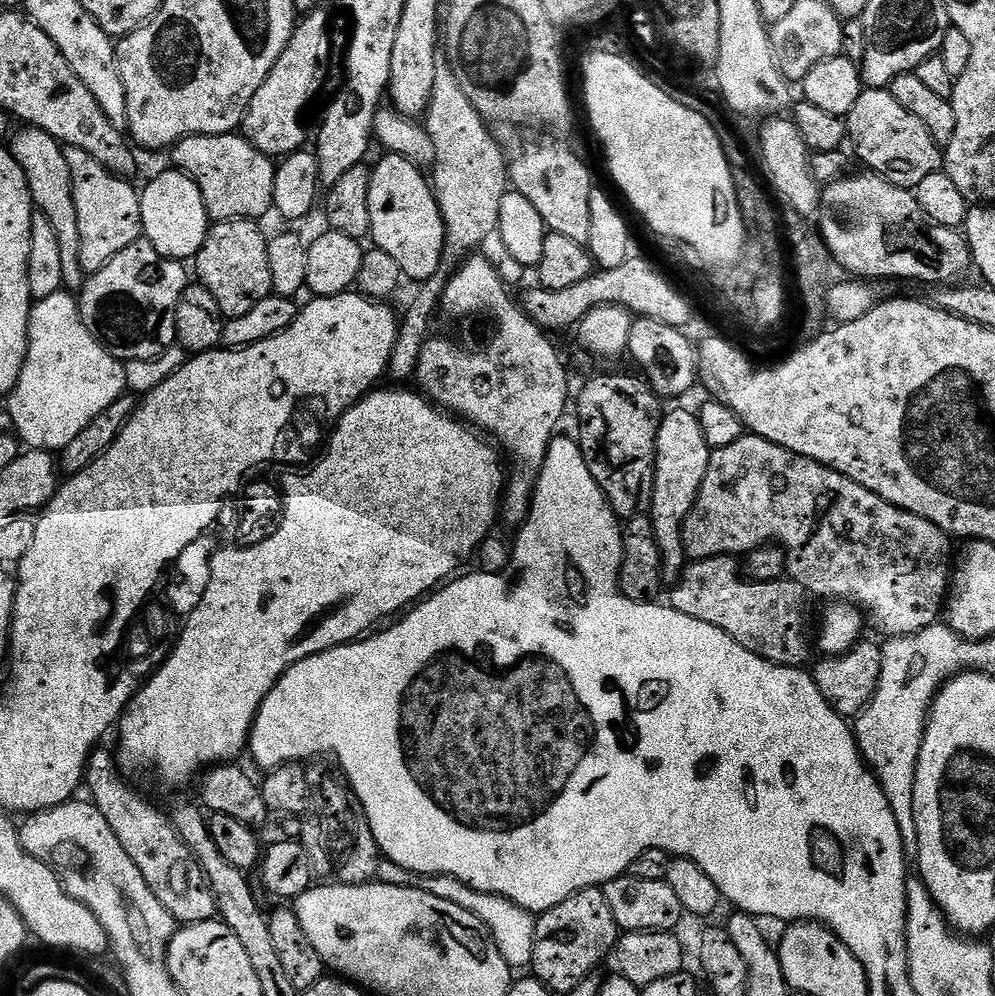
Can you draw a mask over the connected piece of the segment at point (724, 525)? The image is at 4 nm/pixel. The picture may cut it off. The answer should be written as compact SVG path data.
M745 434L734 442L730 442L728 446L722 446L713 451L710 466L706 470L706 478L702 482L702 490L698 494L690 514L684 520L684 547L689 557L703 558L721 554L737 554L736 552L747 554L769 542L778 542L780 547L787 551L788 567L786 572L791 579L797 580L813 597L825 596L828 602L851 602L855 604L861 612L866 614L871 623L872 620L876 623L877 630L884 635L884 638L918 634L922 630L926 630L931 624L937 623L945 611L948 585L952 579L954 567L953 541L948 533L943 532L934 522L930 522L913 512L907 512L905 508L899 508L897 504L892 504L888 500L883 500L878 494L866 490L866 486L862 486L857 480L843 476L834 468L827 468L825 464L820 464L816 460L799 456L797 452L791 452L790 449L770 442L761 436Z

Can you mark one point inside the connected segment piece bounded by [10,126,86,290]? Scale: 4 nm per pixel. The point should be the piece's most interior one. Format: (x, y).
(43, 158)

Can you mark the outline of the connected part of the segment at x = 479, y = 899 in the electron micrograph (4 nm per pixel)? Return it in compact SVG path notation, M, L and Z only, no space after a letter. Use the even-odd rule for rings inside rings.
M438 876L423 881L422 887L425 892L434 894L446 902L452 902L454 906L460 906L470 914L474 914L481 922L488 927L488 932L495 940L502 958L506 958L508 967L513 970L519 968L527 969L532 963L532 951L538 939L538 924L533 913L525 911L524 908L511 904L501 896L490 896L484 892L476 892L467 888L460 880L452 876Z

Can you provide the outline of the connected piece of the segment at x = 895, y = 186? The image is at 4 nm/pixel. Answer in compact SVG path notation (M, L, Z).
M860 170L857 176L844 176L833 179L831 183L823 189L822 207L818 212L818 231L824 237L828 249L832 251L833 261L837 265L841 264L845 268L845 273L853 274L858 278L876 278L872 276L905 276L908 280L940 280L936 282L948 282L951 276L960 276L973 263L972 252L965 239L965 233L955 228L947 228L938 222L934 222L934 218L925 216L922 206L918 206L915 191L909 190L907 187L901 186L899 183L893 182L889 177L883 174L877 174L871 170Z

